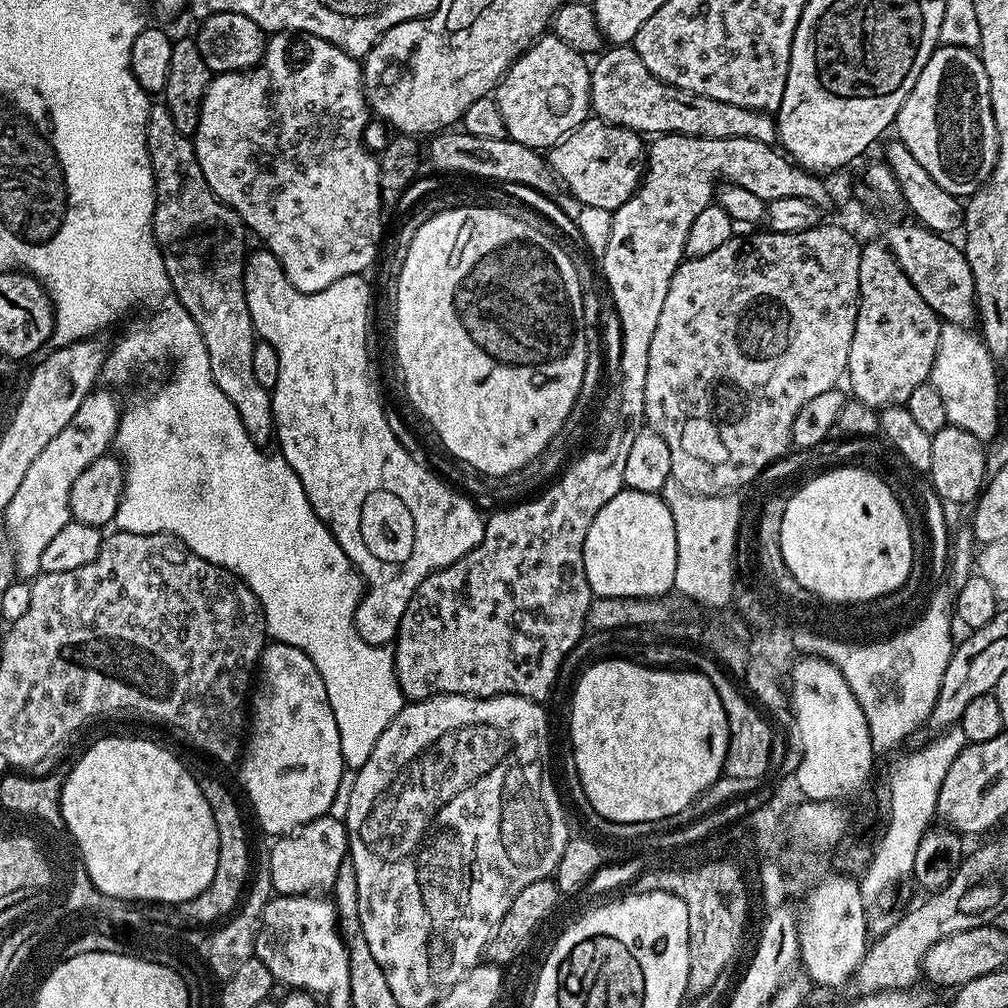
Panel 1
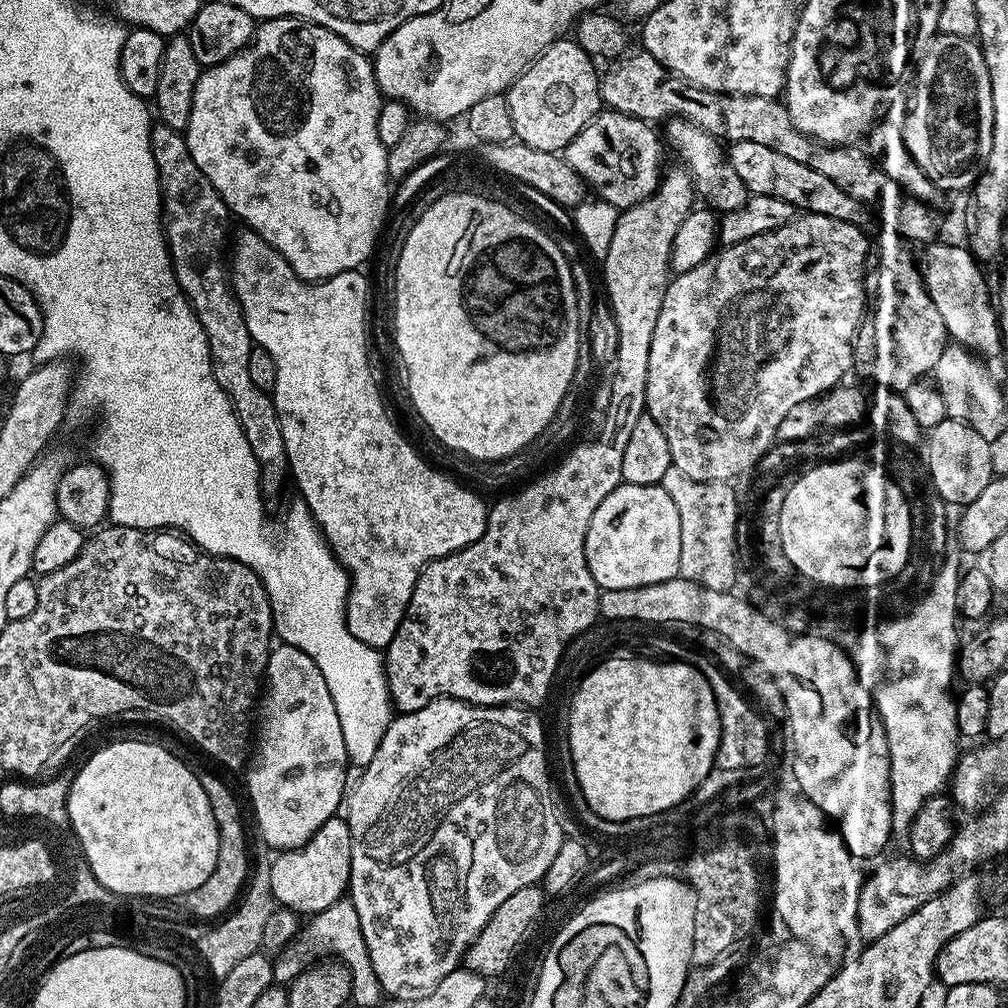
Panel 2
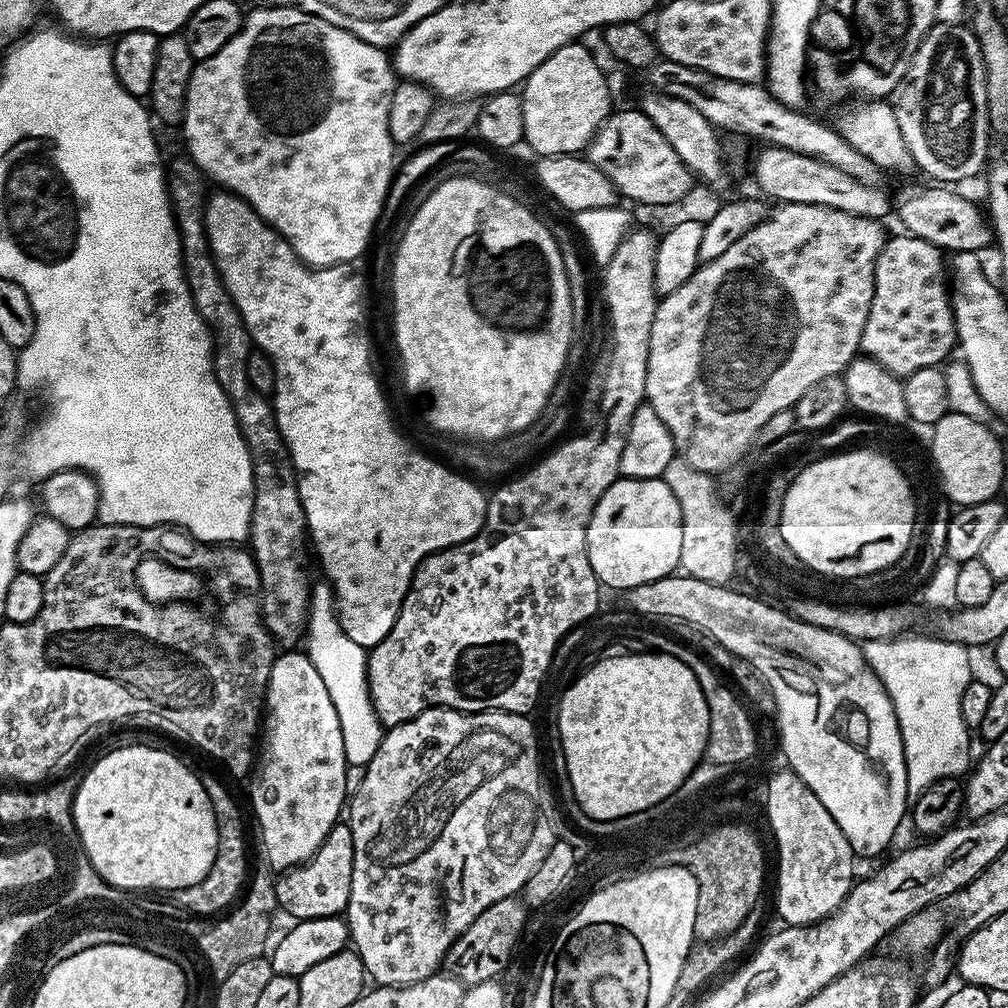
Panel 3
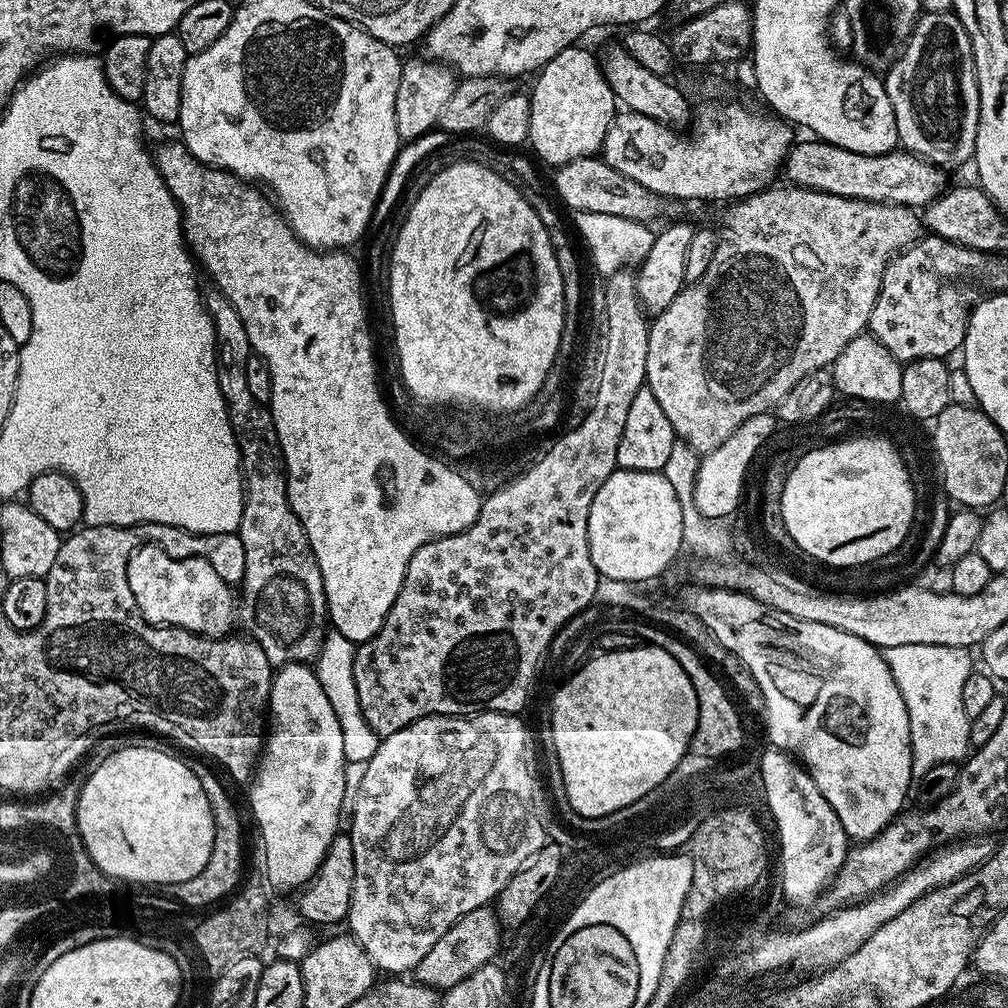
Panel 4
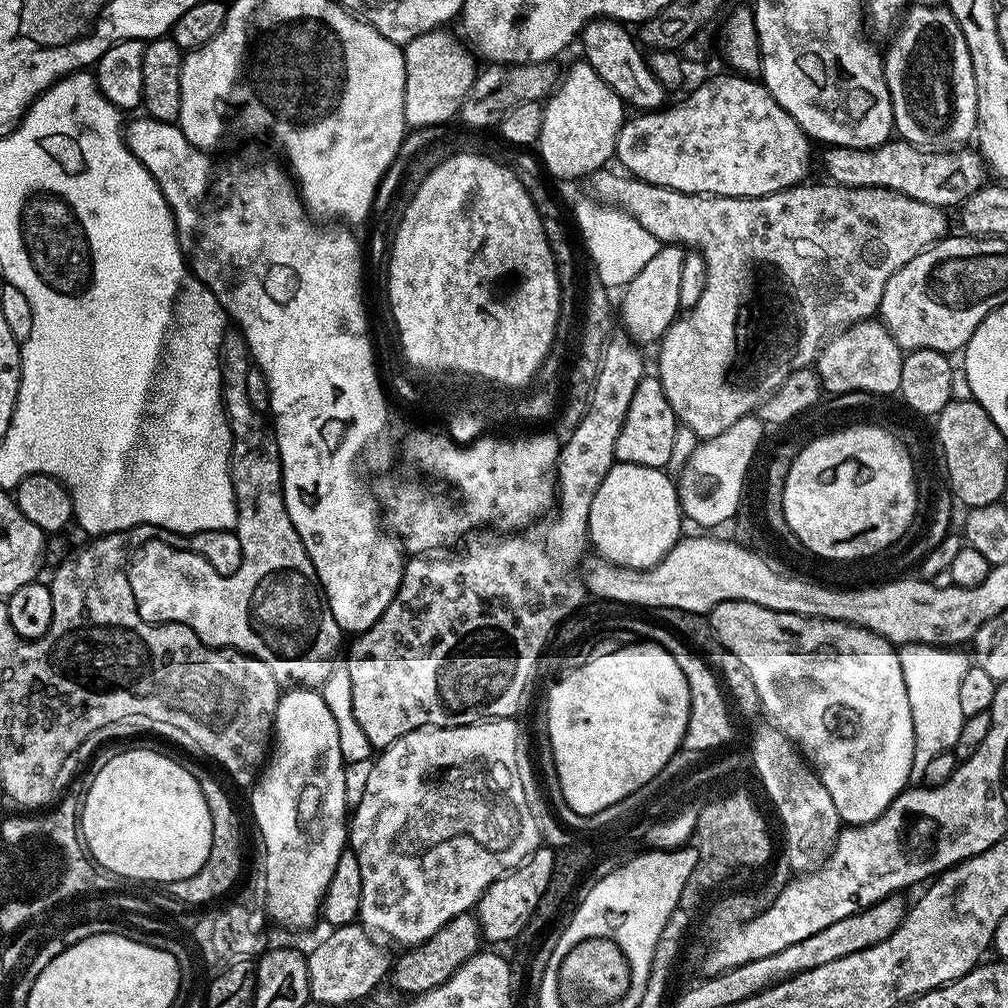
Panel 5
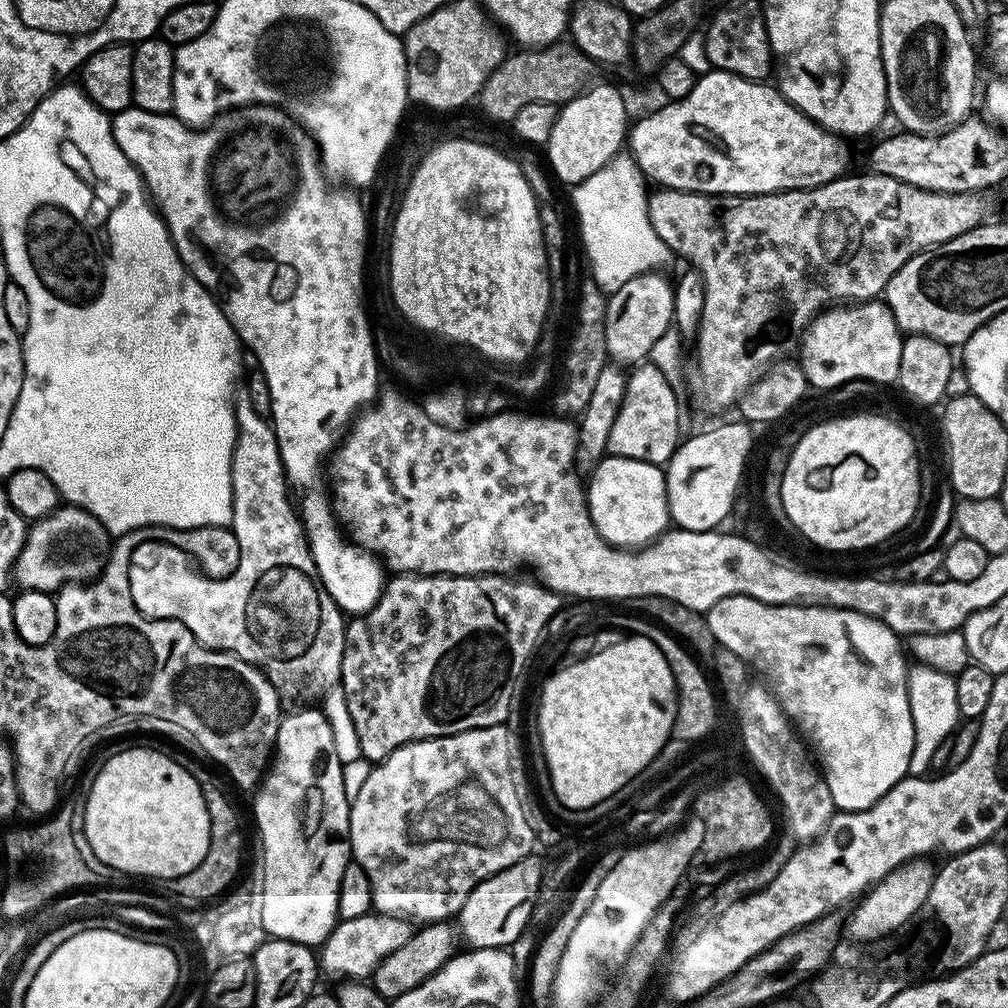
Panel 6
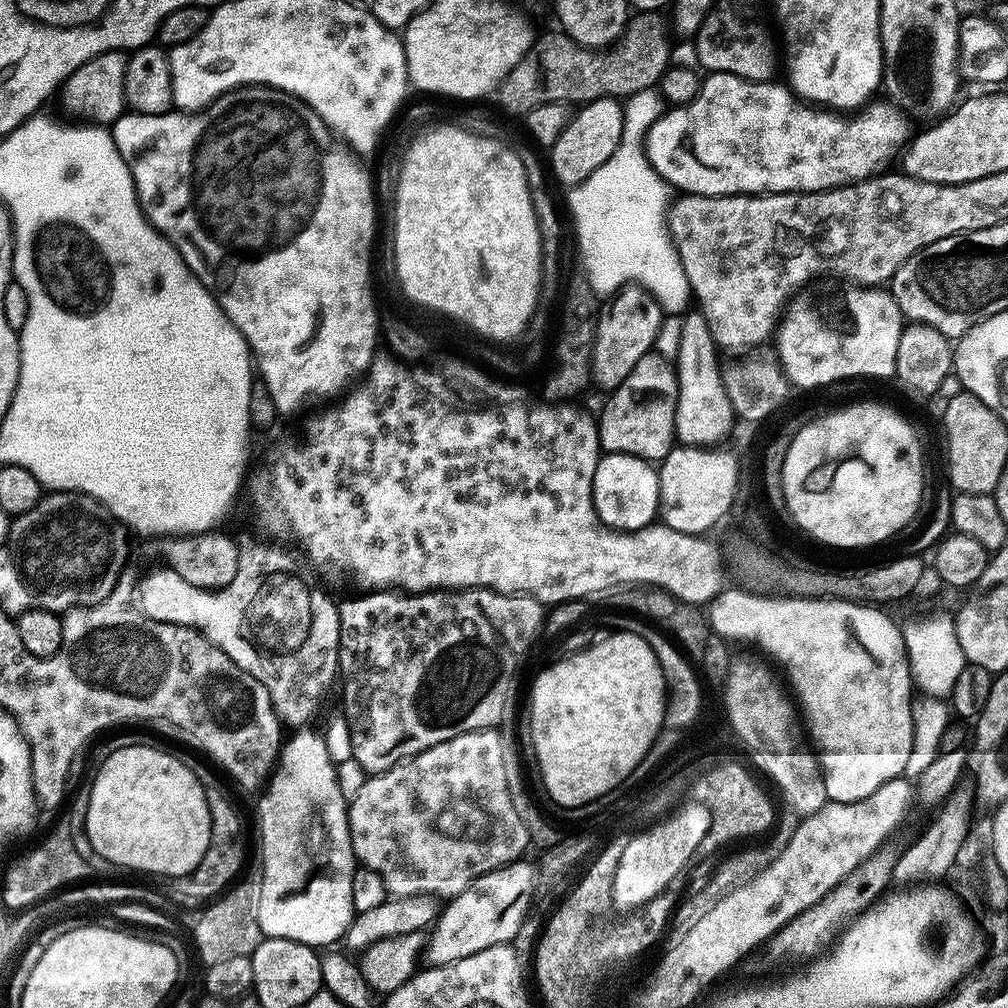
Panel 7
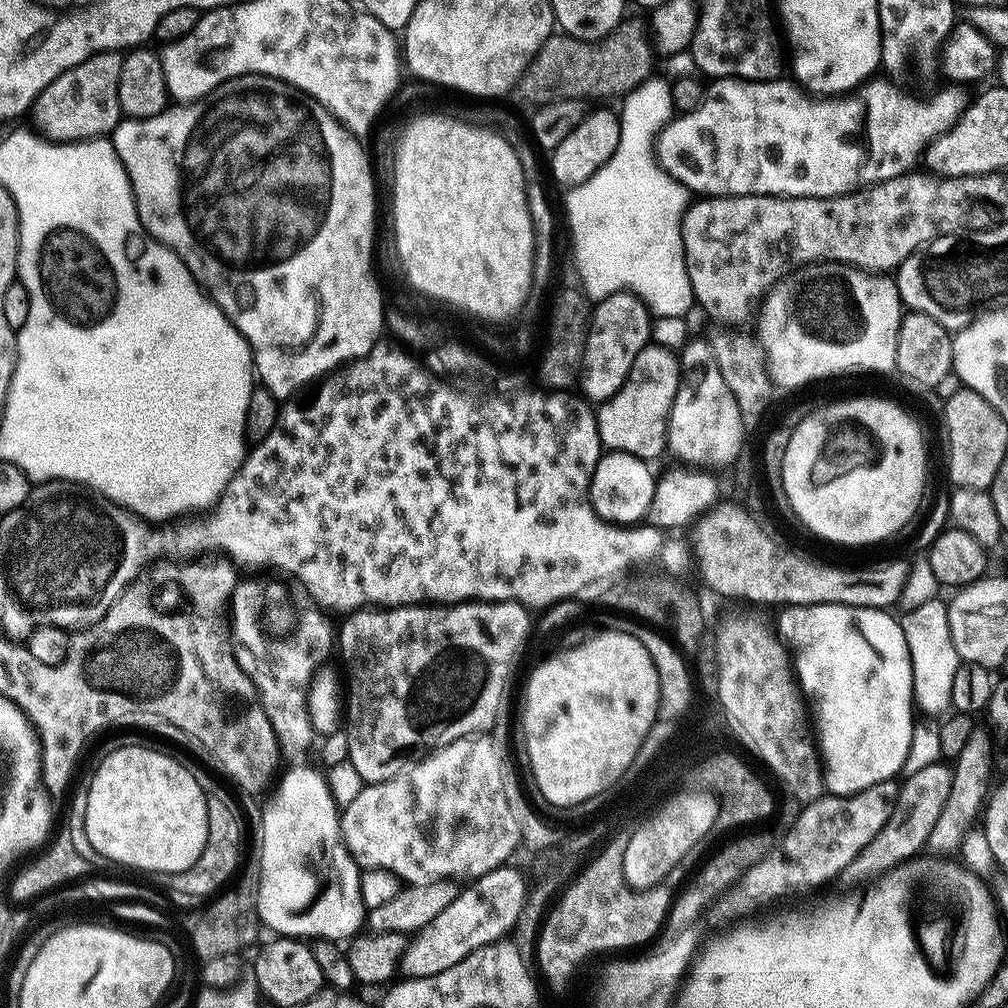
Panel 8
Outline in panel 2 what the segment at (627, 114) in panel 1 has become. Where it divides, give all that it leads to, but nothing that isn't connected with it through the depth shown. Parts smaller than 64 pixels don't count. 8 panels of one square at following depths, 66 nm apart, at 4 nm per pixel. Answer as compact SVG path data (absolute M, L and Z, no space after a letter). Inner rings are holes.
M643 50L625 54L619 60L609 63L608 73L600 76L600 99L605 109L630 114L639 120L649 122L667 121L681 116L694 122L721 142L758 142L802 162L818 174L826 174L830 182L842 186L859 204L880 208L880 216L909 242L924 240L932 242L936 236L936 216L929 205L922 200L905 194L900 185L874 166L867 151L860 146L829 146L820 144L812 137L802 134L790 122L790 114L779 99L771 96L735 96L714 90L695 88L680 76L674 76L663 68L649 52Z

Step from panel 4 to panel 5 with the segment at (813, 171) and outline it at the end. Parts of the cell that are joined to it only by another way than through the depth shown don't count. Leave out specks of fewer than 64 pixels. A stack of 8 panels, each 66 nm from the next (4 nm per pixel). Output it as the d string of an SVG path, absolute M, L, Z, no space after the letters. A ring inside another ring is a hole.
M893 138L877 148L838 148L828 146L824 151L824 172L829 181L847 188L889 188L906 194L918 202L933 204L936 208L955 209L970 194L984 187L986 163L979 151L953 150L930 152L914 144Z

